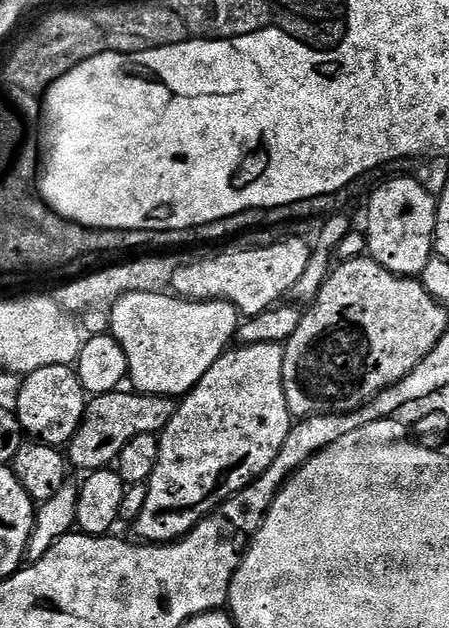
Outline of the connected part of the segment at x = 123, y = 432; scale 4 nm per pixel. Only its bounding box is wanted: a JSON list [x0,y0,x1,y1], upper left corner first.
[69,391,177,471]

